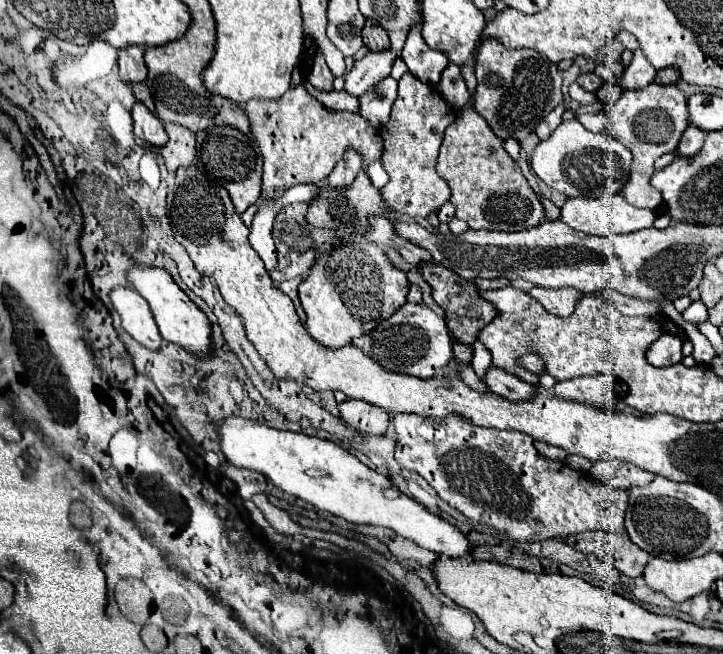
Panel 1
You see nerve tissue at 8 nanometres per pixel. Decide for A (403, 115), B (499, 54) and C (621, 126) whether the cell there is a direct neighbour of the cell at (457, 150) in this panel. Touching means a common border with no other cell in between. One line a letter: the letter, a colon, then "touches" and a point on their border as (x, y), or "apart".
A: touches (438, 156)
B: touches (487, 124)
C: apart

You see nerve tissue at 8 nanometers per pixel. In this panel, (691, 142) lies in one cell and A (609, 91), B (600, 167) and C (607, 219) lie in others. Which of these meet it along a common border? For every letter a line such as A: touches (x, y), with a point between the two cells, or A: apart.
A: apart
B: apart
C: apart

